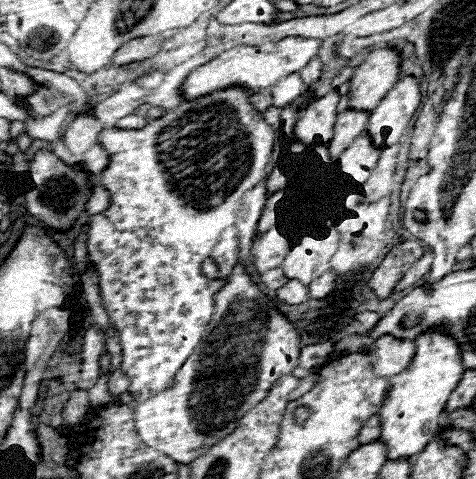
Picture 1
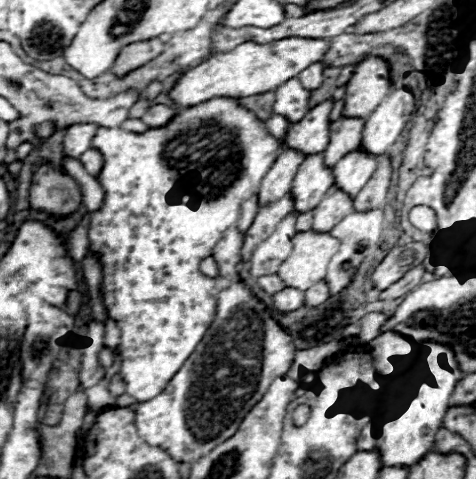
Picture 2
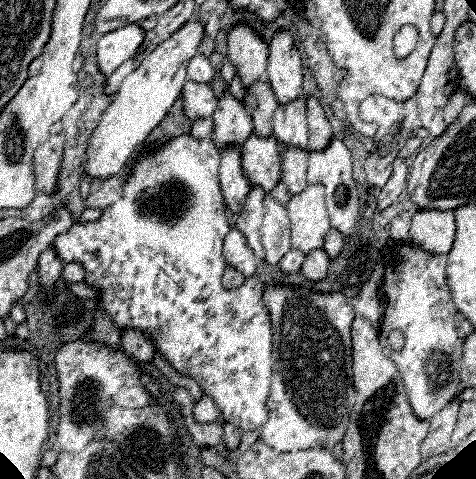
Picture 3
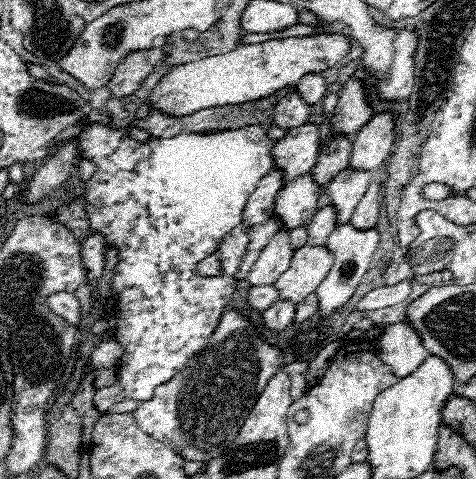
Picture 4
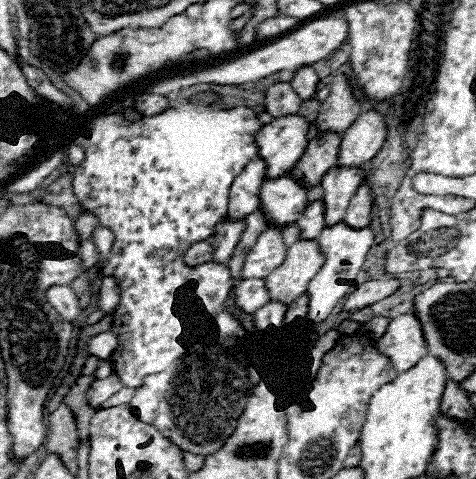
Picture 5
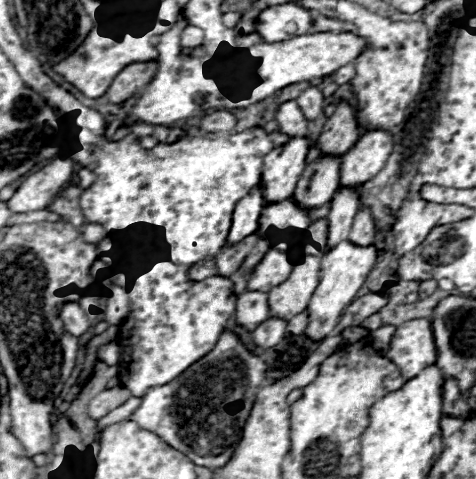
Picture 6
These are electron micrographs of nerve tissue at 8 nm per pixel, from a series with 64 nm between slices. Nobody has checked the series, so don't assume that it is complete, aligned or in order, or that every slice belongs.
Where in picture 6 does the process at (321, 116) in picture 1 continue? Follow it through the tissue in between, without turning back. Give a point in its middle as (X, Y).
(283, 165)

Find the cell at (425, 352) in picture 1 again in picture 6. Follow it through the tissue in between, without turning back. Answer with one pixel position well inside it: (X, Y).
(398, 451)

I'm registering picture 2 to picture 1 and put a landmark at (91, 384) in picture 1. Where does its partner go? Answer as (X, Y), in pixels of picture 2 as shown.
(91, 384)

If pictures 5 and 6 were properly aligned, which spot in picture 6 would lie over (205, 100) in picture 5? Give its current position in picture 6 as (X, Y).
(218, 124)

